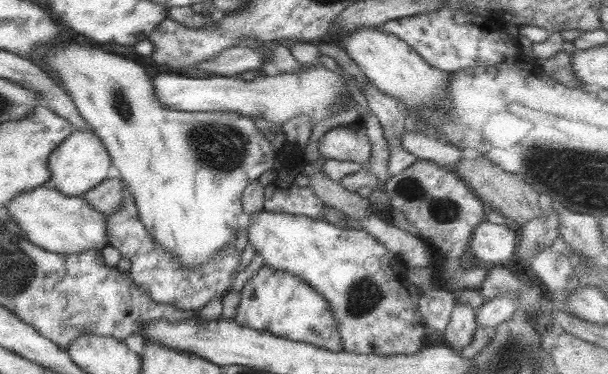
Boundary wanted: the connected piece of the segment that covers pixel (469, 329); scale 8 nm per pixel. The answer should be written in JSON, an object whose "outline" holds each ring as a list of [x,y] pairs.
{"outline":[[[456,304],[451,311],[449,322],[438,334],[440,342],[458,354],[472,341],[472,334],[477,328],[474,317],[475,309],[464,304]]]}

